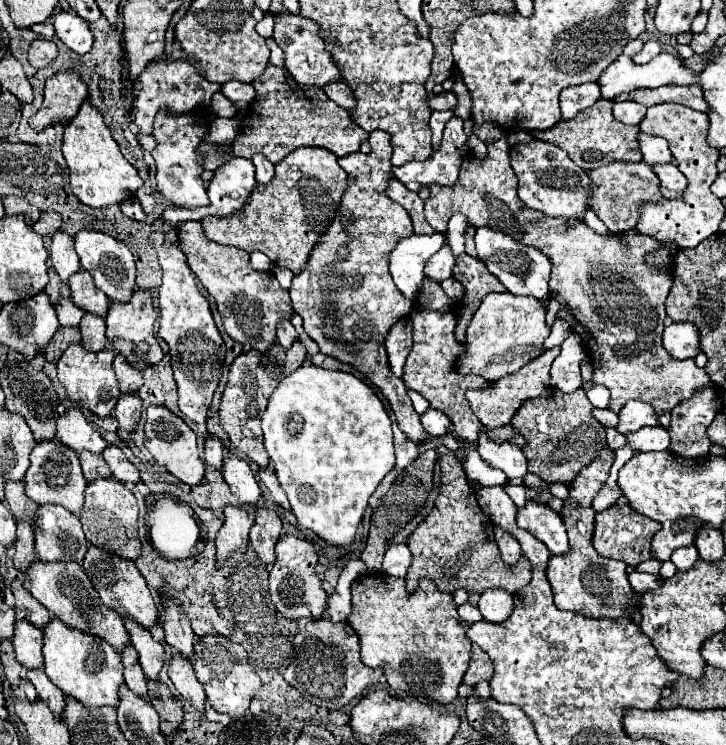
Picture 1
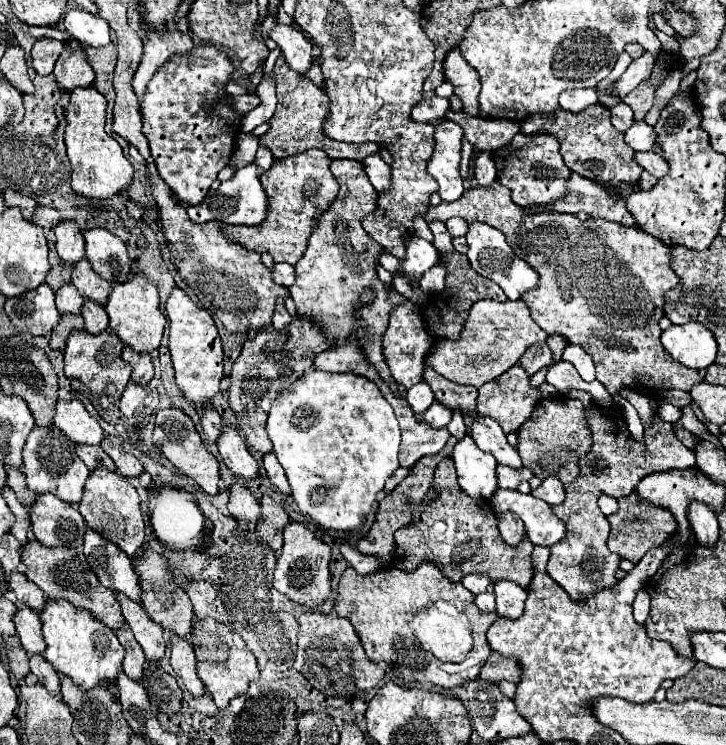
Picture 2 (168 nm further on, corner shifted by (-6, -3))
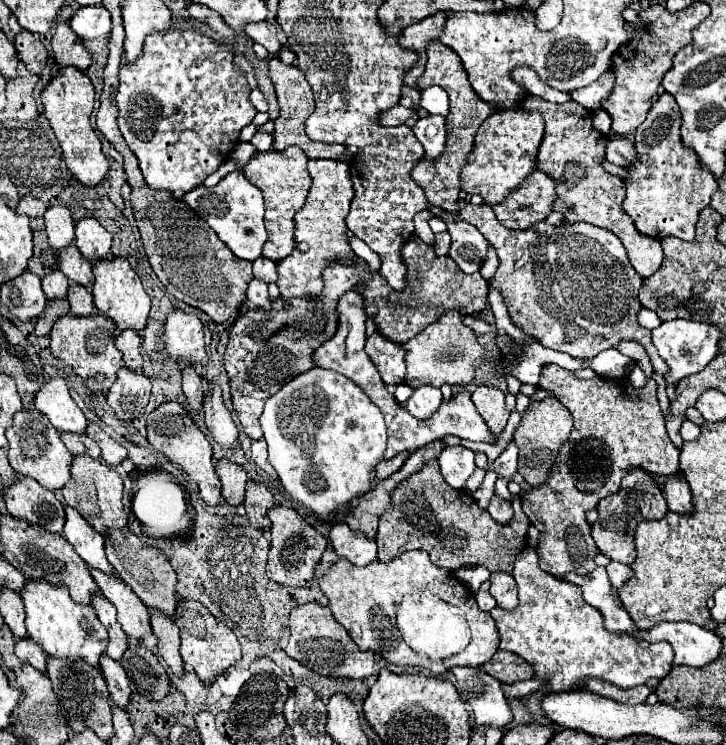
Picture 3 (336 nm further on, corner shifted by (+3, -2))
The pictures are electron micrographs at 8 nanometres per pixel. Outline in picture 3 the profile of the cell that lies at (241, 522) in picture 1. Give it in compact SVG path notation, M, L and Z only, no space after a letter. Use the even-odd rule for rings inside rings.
M224 457L224 459L218 459L216 473L220 475L222 495L224 495L226 503L228 505L244 503L244 487L246 487L246 481L248 481L246 471L238 463Z

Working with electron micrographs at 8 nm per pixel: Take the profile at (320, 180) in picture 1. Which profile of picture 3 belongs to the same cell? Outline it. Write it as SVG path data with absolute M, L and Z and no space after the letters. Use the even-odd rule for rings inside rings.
M288 147L284 151L264 151L254 153L250 161L242 167L242 173L248 177L250 183L254 183L264 193L266 203L266 231L268 241L264 243L264 257L272 261L280 261L292 253L292 247L296 245L292 239L292 227L294 227L294 215L304 205L304 199L308 195L308 187L312 185L312 179L306 171L308 157L300 147Z

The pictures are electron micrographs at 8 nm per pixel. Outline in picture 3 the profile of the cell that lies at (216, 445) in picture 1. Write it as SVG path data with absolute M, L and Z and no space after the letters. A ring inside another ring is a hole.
M192 365L182 367L182 389L184 389L184 395L188 397L190 405L194 409L200 409L204 391L202 391L202 377L196 373L196 367L192 367Z

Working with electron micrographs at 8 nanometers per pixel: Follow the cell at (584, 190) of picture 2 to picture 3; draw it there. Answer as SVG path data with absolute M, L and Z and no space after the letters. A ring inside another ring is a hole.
M532 171L516 189L510 191L510 195L502 203L492 205L492 209L504 227L512 231L526 231L550 215L554 201L556 201L556 187L552 179L548 179L542 171Z

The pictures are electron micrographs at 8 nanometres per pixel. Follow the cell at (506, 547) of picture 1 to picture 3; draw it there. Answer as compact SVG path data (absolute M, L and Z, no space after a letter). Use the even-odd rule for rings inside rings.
M494 495L492 499L490 499L490 507L488 507L488 513L492 515L492 519L494 521L498 521L498 523L508 523L510 519L512 519L512 505L510 505L510 501L506 501L506 499L500 499L498 495Z

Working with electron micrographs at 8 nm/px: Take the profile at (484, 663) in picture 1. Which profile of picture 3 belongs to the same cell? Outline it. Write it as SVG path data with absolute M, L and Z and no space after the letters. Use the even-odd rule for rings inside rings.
M496 651L496 655L484 663L484 671L494 675L500 683L516 683L534 677L532 665L510 651Z

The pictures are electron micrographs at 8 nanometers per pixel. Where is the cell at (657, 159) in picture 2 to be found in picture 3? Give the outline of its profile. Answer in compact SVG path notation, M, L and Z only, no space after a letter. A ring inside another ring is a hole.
M610 137L608 143L606 143L606 159L614 165L628 165L632 159L634 159L634 151L632 151L632 139L616 139L616 137Z

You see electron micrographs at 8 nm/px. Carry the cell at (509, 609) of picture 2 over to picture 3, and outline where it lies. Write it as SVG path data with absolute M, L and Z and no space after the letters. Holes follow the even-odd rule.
M498 571L490 575L490 595L498 601L498 607L512 609L518 603L518 587L510 573Z

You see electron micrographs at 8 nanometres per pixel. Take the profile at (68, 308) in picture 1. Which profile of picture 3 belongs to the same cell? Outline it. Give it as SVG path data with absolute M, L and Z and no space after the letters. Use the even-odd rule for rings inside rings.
M52 271L46 277L42 277L42 289L48 299L62 299L68 291L68 279L62 275L62 271Z

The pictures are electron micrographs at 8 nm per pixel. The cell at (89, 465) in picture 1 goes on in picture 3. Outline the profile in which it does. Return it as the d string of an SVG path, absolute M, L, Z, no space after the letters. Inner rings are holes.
M62 433L62 441L72 455L86 453L92 459L100 459L100 447L86 433Z

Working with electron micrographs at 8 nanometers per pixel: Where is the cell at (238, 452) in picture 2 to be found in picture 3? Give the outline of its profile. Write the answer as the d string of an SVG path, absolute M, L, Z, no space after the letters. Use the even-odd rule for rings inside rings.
M208 383L204 391L202 411L206 415L206 425L212 433L212 439L218 441L226 451L234 451L238 447L238 429L232 413L222 401L222 389L218 385Z

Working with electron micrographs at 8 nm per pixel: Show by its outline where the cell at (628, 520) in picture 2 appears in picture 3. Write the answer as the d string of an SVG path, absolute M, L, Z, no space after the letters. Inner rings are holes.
M632 467L620 485L620 491L600 499L600 503L596 505L598 511L598 519L592 525L592 537L596 541L596 547L600 553L604 553L606 557L610 557L612 561L630 565L634 559L634 531L636 525L644 519L660 519L662 515L666 515L668 507L666 507L666 499L662 489L656 485L654 475L650 475L648 471L640 469L640 467Z

